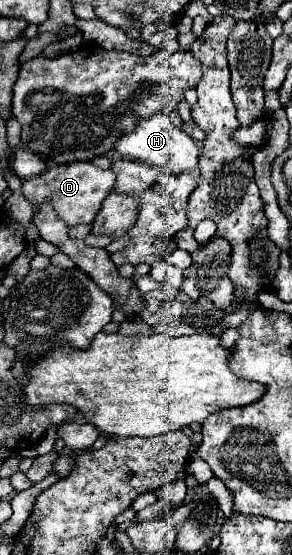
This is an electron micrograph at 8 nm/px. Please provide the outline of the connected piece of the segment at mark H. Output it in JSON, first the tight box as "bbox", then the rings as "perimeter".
{"bbox":[115,114,199,174],"perimeter":[[[155,114],[147,120],[139,120],[139,124],[135,126],[135,130],[131,130],[129,134],[125,134],[117,144],[115,150],[123,156],[123,158],[131,158],[137,162],[145,162],[149,166],[159,168],[165,174],[183,174],[189,172],[193,168],[197,168],[197,160],[199,160],[199,146],[197,142],[185,134],[181,128],[173,126],[169,122],[169,118],[165,114]]]}

